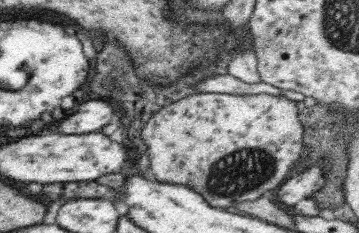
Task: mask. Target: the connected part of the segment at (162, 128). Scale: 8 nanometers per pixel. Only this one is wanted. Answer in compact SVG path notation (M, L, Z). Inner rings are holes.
M195 94L159 108L141 130L149 168L155 180L183 184L205 198L209 206L228 210L238 202L252 201L277 188L289 177L289 168L302 152L302 124L297 106L283 96L270 94Z

